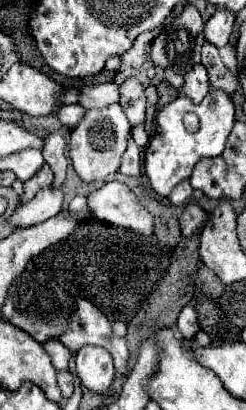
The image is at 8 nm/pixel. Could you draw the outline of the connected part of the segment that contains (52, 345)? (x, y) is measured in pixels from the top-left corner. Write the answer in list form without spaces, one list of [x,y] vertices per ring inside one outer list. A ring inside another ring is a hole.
[[[48,340],[42,344],[44,350],[48,352],[48,356],[52,358],[52,364],[56,370],[66,370],[68,368],[68,358],[70,358],[70,350],[60,342],[60,340]]]

